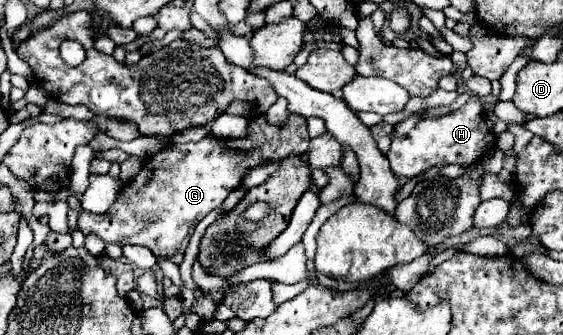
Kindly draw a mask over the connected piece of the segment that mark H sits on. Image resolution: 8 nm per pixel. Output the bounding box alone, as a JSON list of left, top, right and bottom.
[387,96,495,178]

